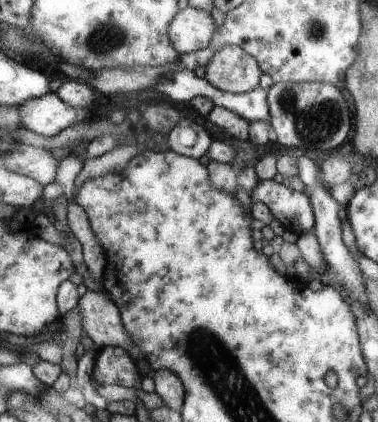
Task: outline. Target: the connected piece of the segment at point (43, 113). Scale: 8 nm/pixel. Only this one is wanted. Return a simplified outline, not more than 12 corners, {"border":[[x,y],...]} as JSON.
{"border":[[54,92],[18,105],[24,127],[44,137],[80,123],[88,110]]}

